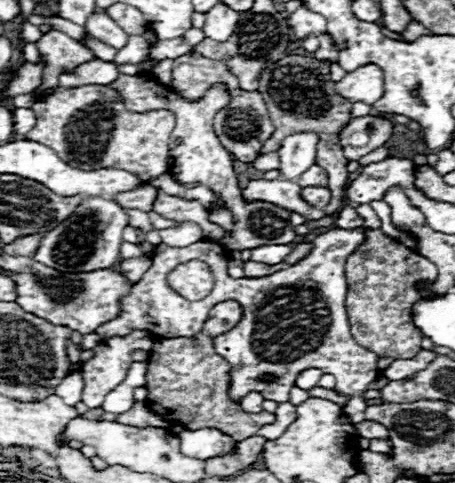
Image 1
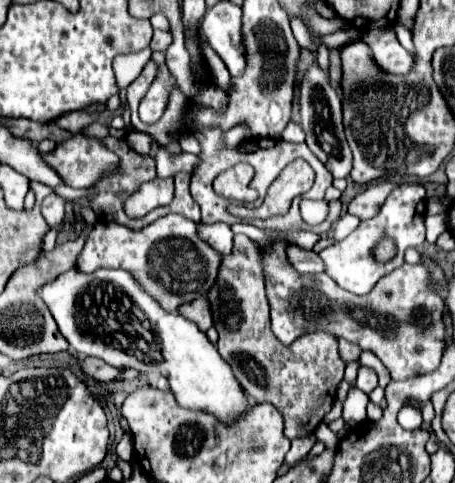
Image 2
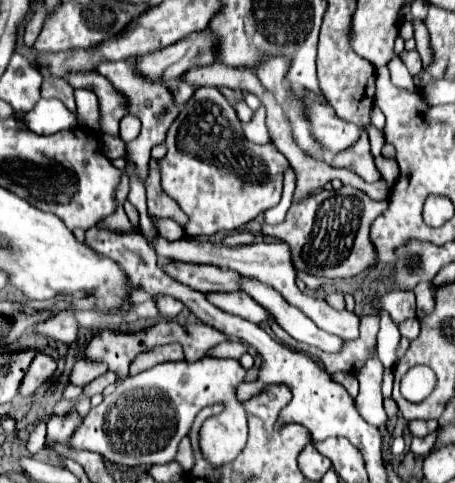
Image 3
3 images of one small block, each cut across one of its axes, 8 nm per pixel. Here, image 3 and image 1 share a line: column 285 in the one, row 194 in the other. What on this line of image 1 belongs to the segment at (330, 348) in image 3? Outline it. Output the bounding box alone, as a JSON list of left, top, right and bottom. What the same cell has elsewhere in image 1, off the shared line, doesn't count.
[300,188,330,208]

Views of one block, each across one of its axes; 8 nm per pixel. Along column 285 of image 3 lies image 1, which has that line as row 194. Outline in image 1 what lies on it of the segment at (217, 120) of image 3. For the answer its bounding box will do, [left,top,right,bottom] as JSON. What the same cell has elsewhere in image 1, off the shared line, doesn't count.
[152,188,224,240]

